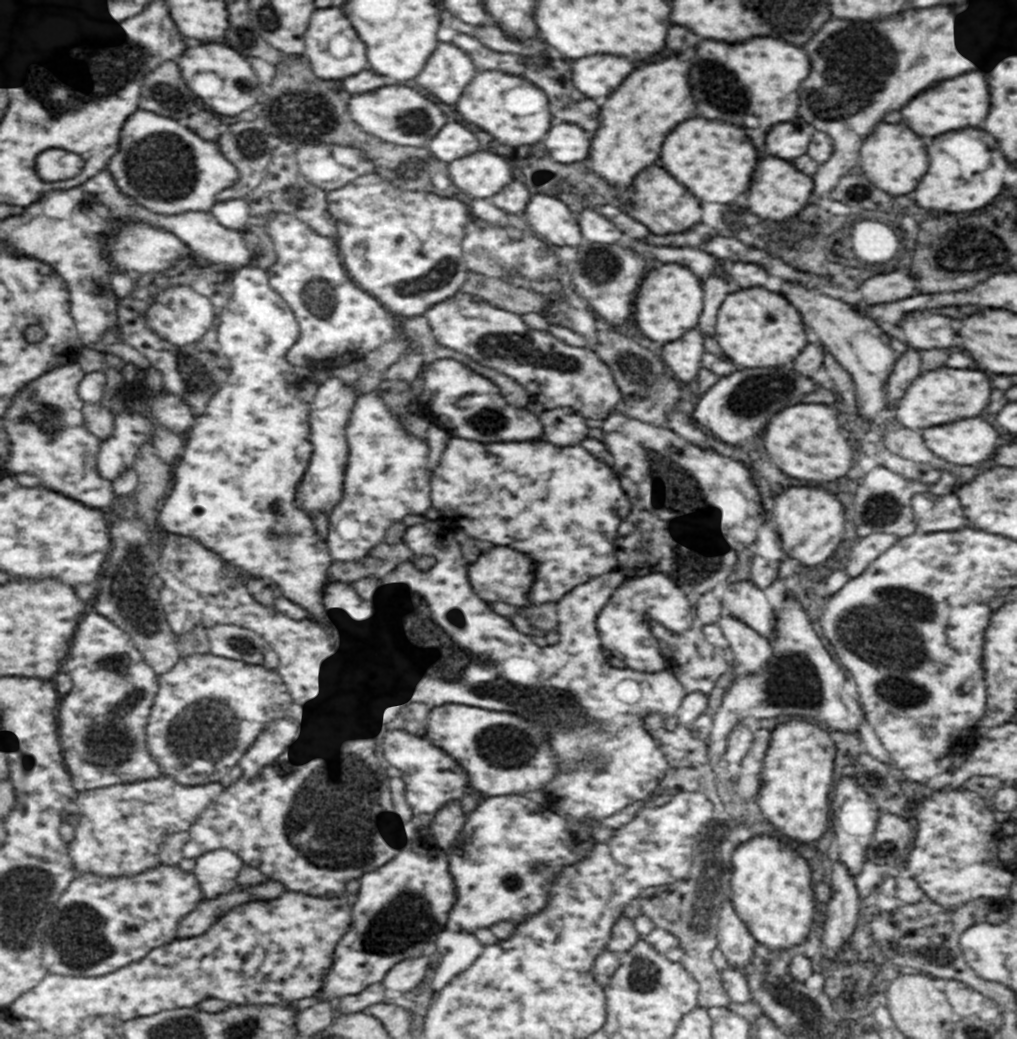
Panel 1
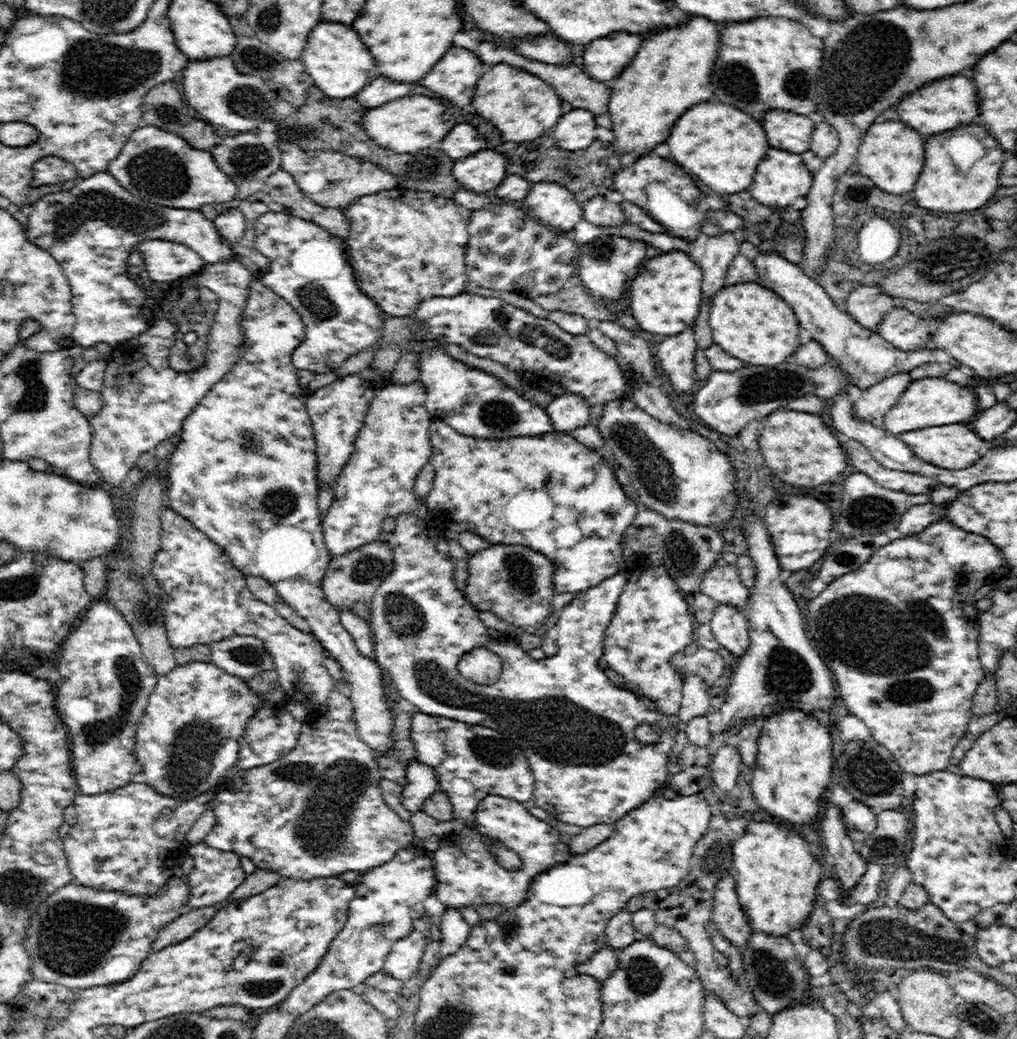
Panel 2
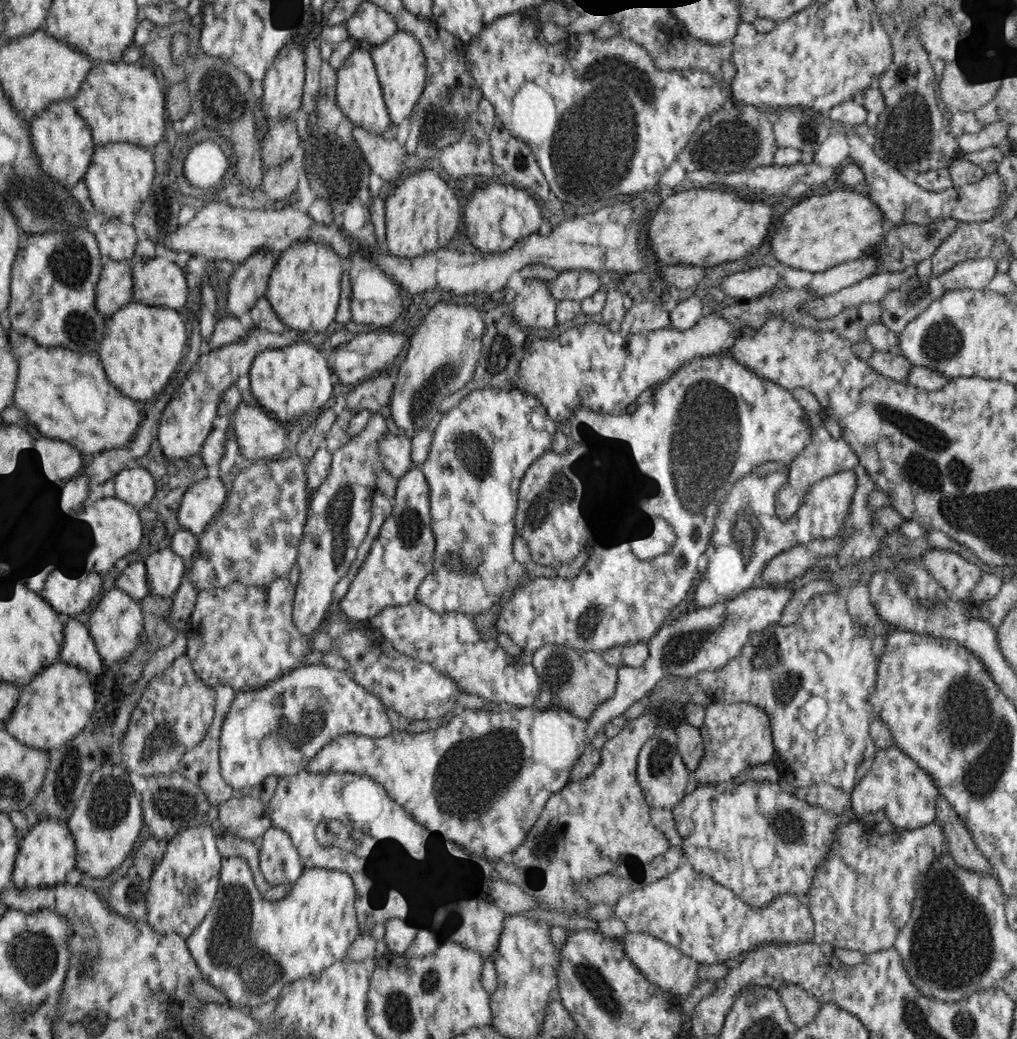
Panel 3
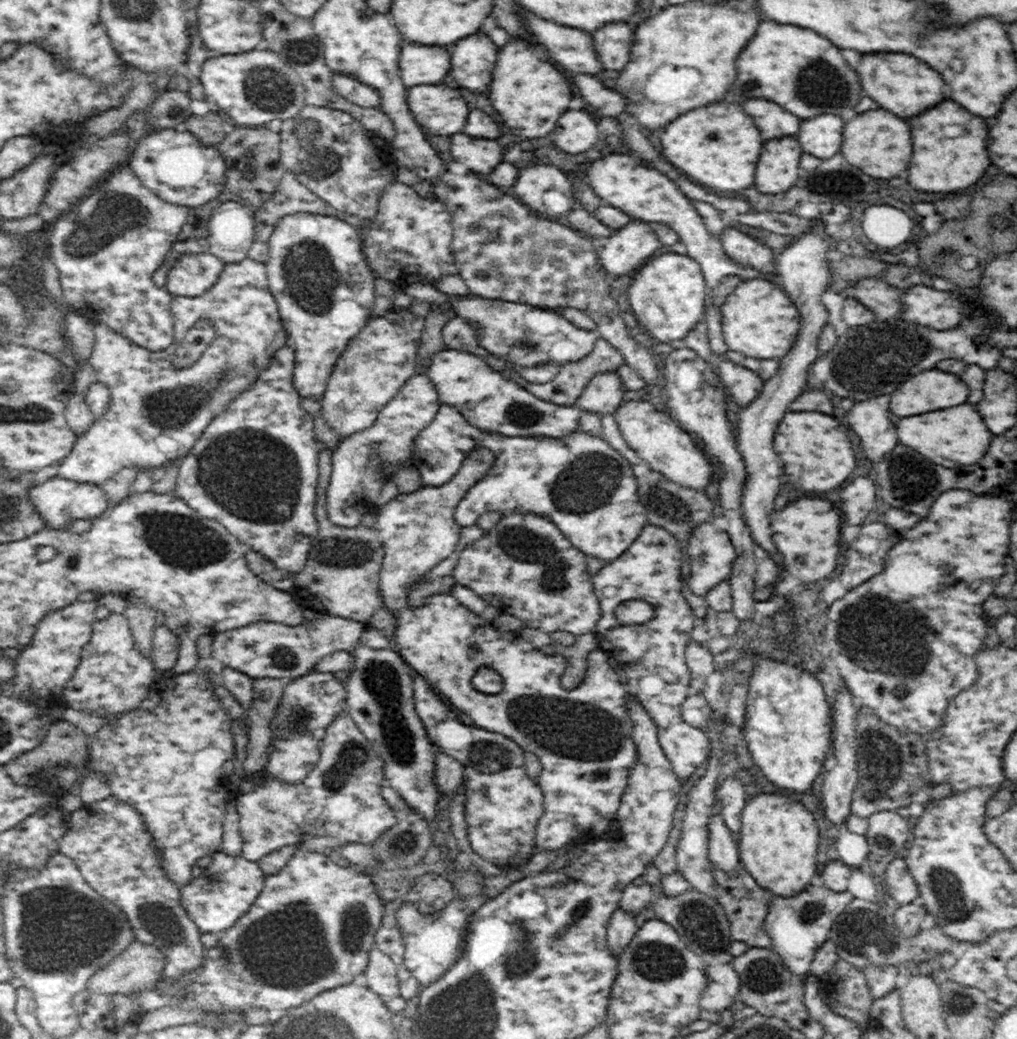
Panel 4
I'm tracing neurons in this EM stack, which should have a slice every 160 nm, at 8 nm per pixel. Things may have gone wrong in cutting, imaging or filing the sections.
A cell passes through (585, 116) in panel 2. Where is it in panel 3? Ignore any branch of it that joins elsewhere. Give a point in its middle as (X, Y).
(135, 485)

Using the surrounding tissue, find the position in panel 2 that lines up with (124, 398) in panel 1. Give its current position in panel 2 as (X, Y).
(123, 384)

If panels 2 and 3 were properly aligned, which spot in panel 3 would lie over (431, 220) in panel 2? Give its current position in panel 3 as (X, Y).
(219, 615)

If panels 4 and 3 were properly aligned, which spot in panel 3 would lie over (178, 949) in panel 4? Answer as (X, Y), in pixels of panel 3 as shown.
(963, 827)

